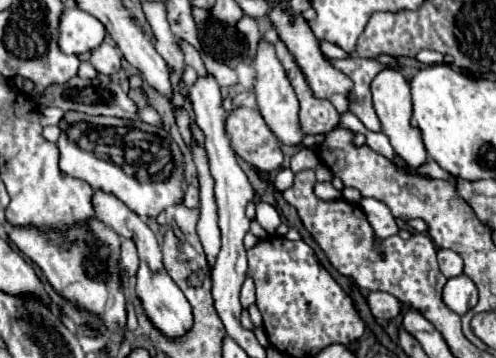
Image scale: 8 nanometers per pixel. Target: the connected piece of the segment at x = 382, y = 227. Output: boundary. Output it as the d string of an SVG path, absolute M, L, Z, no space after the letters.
M362 199L360 207L364 209L374 233L378 239L386 239L390 235L396 235L400 229L396 225L396 219L392 217L392 213L386 209L386 205L382 205L376 199Z

